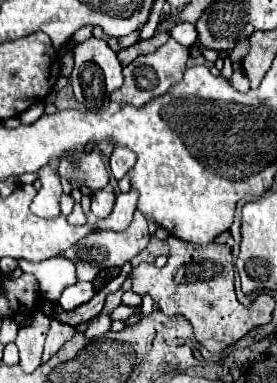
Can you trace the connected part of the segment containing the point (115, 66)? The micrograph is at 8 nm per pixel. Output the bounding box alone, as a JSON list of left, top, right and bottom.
[69,36,123,110]

